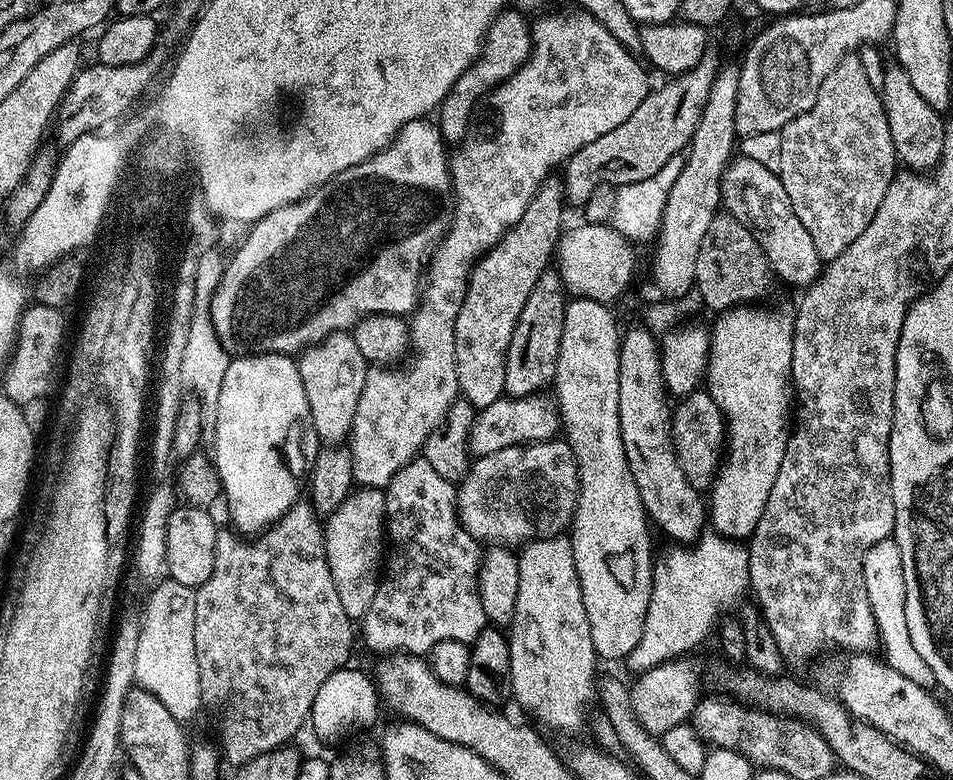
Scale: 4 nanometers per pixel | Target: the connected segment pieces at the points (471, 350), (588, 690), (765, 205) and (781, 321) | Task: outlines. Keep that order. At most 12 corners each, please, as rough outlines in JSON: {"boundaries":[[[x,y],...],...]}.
{"boundaries":[[[553,174],[470,269],[454,322],[460,396],[505,395],[518,314],[562,235]],[[567,535],[518,552],[511,695],[576,732],[598,657]],[[735,157],[721,205],[751,228],[773,275],[798,288],[823,272],[777,173]],[[733,306],[708,337],[725,455],[713,531],[746,540],[786,454],[793,317]]]}

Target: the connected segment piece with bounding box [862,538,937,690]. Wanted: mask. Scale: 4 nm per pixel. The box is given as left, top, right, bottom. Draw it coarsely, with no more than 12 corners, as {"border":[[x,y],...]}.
{"border":[[895,539],[874,542],[862,578],[883,659],[929,690],[930,666],[906,630]]}

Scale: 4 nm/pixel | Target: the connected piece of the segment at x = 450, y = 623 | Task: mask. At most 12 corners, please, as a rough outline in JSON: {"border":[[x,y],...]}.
{"border":[[423,458],[384,494],[380,654],[471,645],[481,545]]}

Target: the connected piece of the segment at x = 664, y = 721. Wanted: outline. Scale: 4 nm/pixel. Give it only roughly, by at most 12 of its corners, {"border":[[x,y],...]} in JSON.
{"border":[[688,659],[639,673],[630,702],[658,738],[702,699],[700,664]]}

